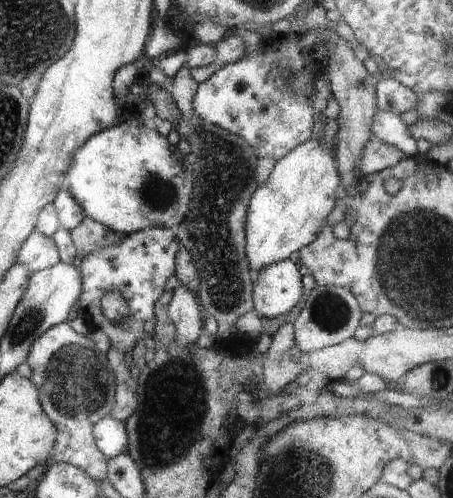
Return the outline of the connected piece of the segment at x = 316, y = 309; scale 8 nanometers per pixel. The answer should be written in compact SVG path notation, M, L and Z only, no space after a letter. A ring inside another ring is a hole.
M316 285L308 294L300 315L294 320L296 344L303 353L322 350L326 346L336 346L347 338L354 337L361 315L357 298L350 290L339 286Z

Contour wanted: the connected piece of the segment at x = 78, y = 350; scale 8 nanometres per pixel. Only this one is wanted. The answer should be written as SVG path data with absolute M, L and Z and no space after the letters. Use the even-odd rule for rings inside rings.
M66 320L49 328L32 343L26 361L32 369L30 379L39 390L42 408L57 430L50 460L54 463L70 463L89 474L96 482L104 481L107 478L108 458L97 447L92 430L99 420L111 417L115 401L116 378L107 353L102 353L87 334L76 332Z

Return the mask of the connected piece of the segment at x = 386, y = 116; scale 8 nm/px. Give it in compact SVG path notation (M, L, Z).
M388 111L375 113L371 126L371 138L383 140L392 146L397 146L405 157L414 157L418 154L416 143L404 120Z

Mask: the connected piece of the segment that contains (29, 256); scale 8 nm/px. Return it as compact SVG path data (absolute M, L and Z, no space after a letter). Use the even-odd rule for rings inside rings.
M34 231L21 246L18 262L35 273L53 267L61 260L52 237Z

